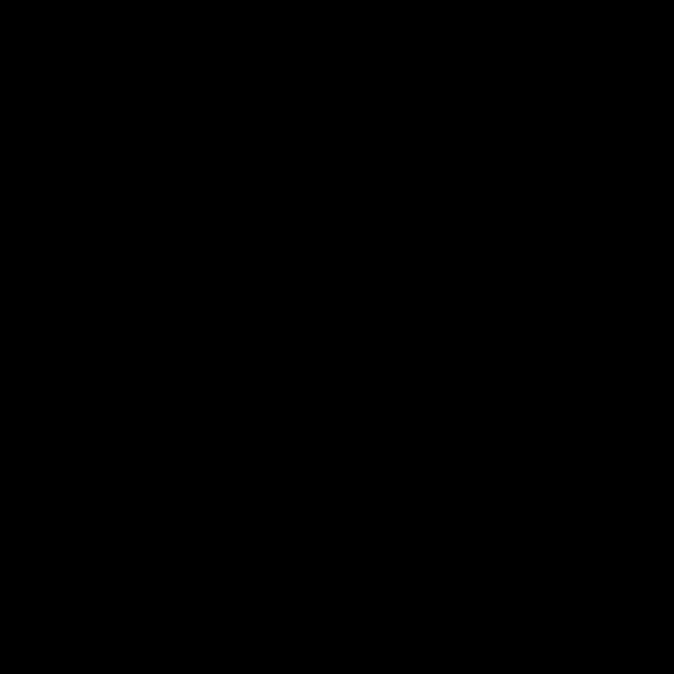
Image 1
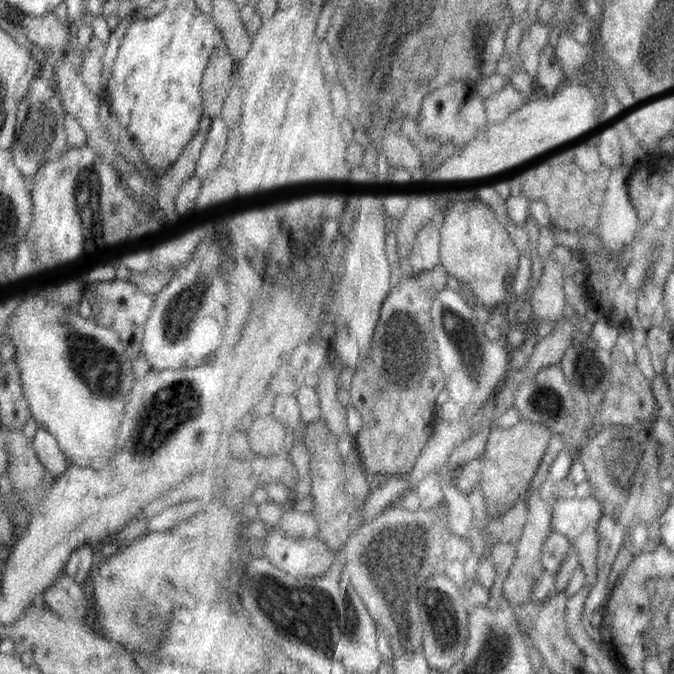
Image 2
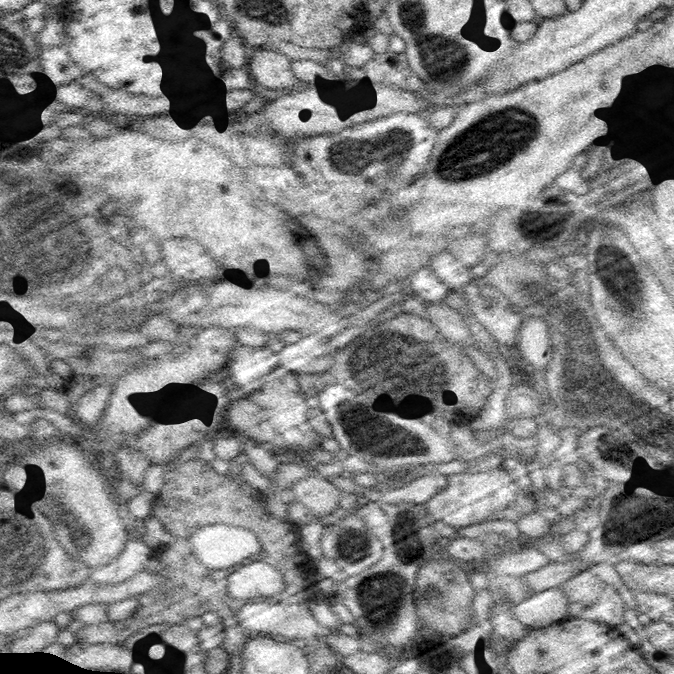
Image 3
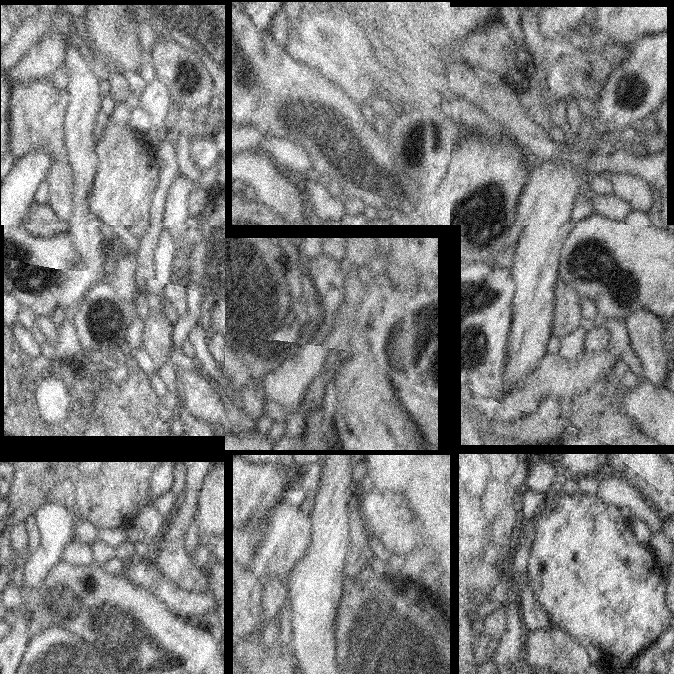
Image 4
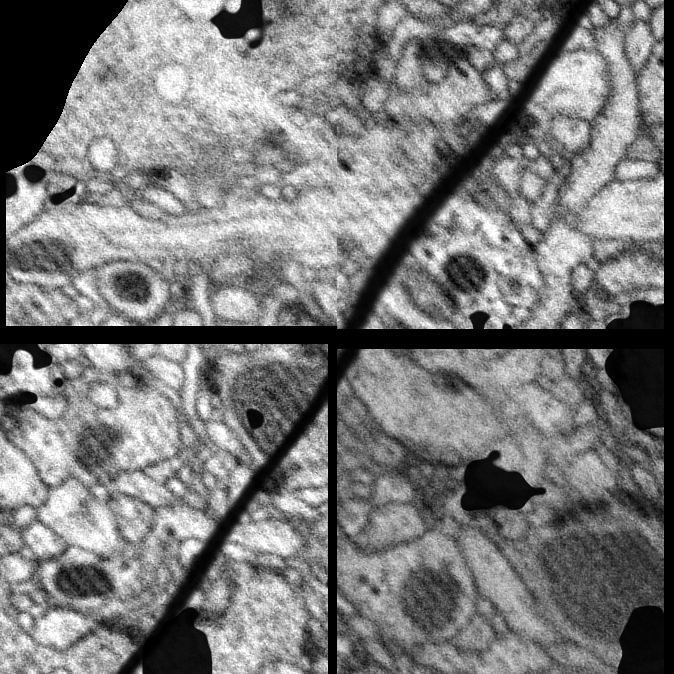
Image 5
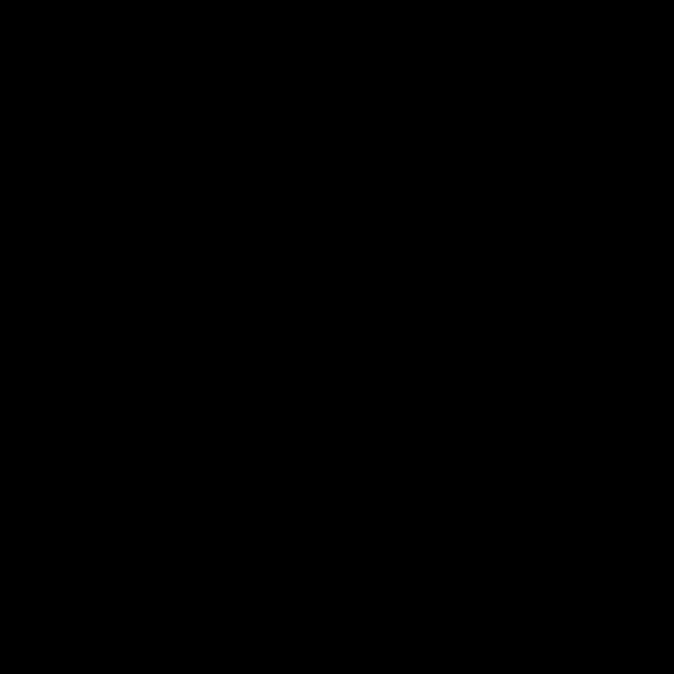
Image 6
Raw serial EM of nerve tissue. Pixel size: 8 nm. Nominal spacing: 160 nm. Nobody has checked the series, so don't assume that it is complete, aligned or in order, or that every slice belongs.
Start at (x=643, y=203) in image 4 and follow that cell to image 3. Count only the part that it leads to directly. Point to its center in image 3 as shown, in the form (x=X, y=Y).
(x=547, y=1)

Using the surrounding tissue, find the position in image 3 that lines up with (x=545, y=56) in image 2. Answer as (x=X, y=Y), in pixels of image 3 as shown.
(x=40, y=423)

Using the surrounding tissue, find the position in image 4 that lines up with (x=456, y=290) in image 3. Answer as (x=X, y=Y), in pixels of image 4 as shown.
(x=319, y=248)

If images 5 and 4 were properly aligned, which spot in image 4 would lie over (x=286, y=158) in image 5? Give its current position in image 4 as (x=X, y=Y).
(x=395, y=90)

